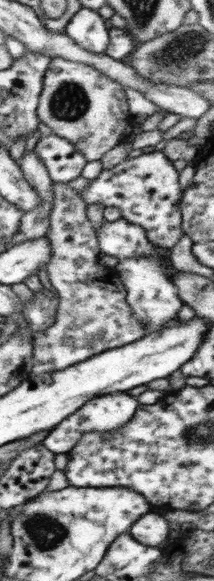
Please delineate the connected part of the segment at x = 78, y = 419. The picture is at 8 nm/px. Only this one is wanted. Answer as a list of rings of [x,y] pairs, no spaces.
[[[115,392],[94,397],[85,403],[82,408],[79,408],[71,417],[65,418],[57,427],[49,431],[42,444],[55,454],[66,454],[84,433],[90,431],[108,432],[123,427],[123,424],[126,424],[128,419],[131,419],[134,411],[137,411],[139,404],[138,398],[131,396],[127,392]]]

